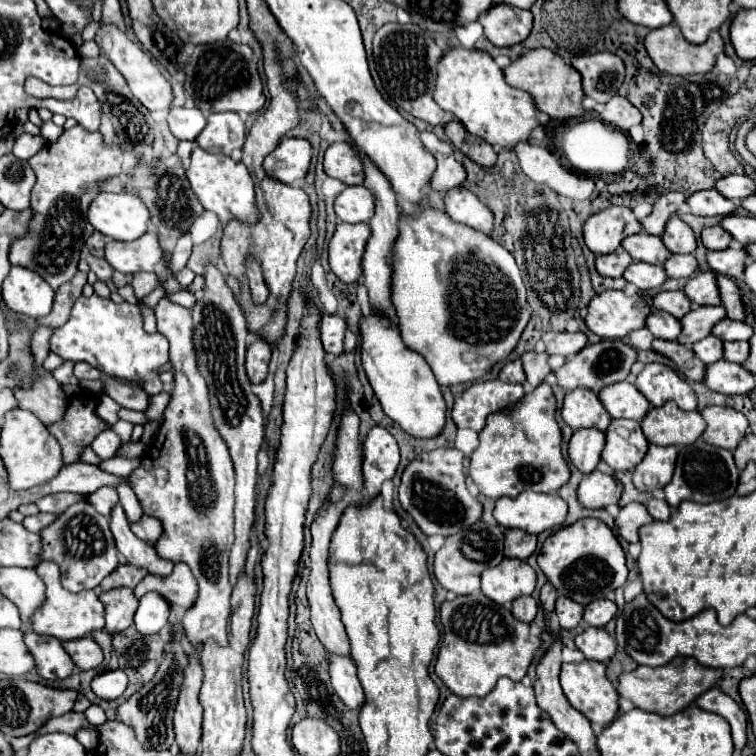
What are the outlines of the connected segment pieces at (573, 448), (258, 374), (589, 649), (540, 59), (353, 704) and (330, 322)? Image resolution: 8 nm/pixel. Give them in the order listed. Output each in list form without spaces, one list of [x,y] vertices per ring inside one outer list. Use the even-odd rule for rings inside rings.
[[[578,429],[568,443],[568,457],[580,473],[590,473],[600,461],[606,435],[596,429]]]
[[[254,341],[246,349],[246,375],[250,383],[262,383],[268,375],[272,347],[266,341]]]
[[[586,627],[574,641],[586,659],[600,663],[608,663],[608,659],[616,653],[616,639],[602,627]]]
[[[544,47],[538,49],[530,49],[528,53],[520,55],[516,61],[512,61],[508,67],[504,67],[504,77],[506,81],[522,91],[528,91],[536,103],[536,107],[550,115],[550,119],[554,121],[568,121],[574,117],[582,117],[584,115],[584,107],[582,107],[582,77],[580,73],[568,65],[558,53],[548,51]]]
[[[328,653],[328,659],[330,659],[330,679],[336,693],[344,703],[348,703],[350,709],[354,711],[360,709],[360,705],[364,703],[364,691],[356,675],[354,661],[350,657],[340,657],[332,653]]]
[[[322,315],[320,319],[320,339],[326,353],[342,355],[344,351],[344,333],[346,321],[338,315]]]

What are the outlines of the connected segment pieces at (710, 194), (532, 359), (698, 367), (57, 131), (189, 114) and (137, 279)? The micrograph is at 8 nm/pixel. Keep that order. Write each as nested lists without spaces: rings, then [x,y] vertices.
[[[706,189],[690,195],[686,199],[686,205],[692,215],[700,217],[724,217],[732,215],[736,209],[736,205],[730,199],[724,199],[720,193],[716,193],[716,189]]]
[[[524,353],[522,355],[522,365],[524,365],[524,373],[528,377],[528,383],[532,387],[538,387],[546,375],[550,373],[550,367],[548,367],[548,355],[546,353]]]
[[[654,339],[652,341],[652,349],[668,359],[674,361],[678,373],[684,377],[684,379],[690,379],[690,381],[702,381],[704,379],[704,369],[706,365],[692,353],[690,347],[686,345],[680,345],[676,341],[664,341],[664,339]]]
[[[46,121],[46,123],[44,123],[44,127],[42,127],[42,133],[40,133],[40,135],[42,135],[48,143],[54,143],[54,141],[62,135],[62,131],[64,131],[62,127],[54,125],[52,121]]]
[[[174,107],[168,113],[168,125],[170,125],[170,131],[174,137],[178,137],[182,141],[184,139],[192,141],[204,129],[206,115],[198,107],[192,107],[192,109]]]
[[[140,273],[140,275],[134,275],[132,279],[132,287],[138,299],[144,299],[156,285],[158,285],[156,273]]]

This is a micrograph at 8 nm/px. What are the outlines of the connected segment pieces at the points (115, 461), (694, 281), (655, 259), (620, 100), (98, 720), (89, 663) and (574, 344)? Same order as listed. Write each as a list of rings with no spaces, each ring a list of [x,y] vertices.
[[[112,457],[112,459],[106,459],[100,463],[102,471],[108,471],[108,473],[114,473],[114,475],[120,475],[120,477],[128,477],[128,471],[136,469],[140,463],[140,459],[122,459],[122,457]]]
[[[712,271],[698,273],[684,285],[684,295],[692,305],[720,305],[716,277]]]
[[[640,231],[622,241],[622,247],[632,255],[634,261],[646,261],[652,265],[662,265],[670,255],[660,237],[652,237],[646,231]]]
[[[616,95],[604,105],[604,111],[600,113],[600,119],[604,123],[610,123],[610,125],[618,127],[620,131],[628,131],[632,125],[638,125],[642,121],[642,115],[628,99]]]
[[[90,705],[86,711],[84,711],[84,715],[86,715],[86,721],[90,723],[90,725],[102,725],[104,721],[106,721],[106,715],[104,715],[104,711],[98,707],[98,705]]]
[[[84,637],[84,639],[76,639],[72,643],[64,643],[64,649],[72,657],[74,665],[82,671],[94,669],[102,663],[102,649],[92,637]]]
[[[544,333],[542,341],[546,343],[548,355],[562,355],[562,357],[576,355],[588,343],[584,333]]]

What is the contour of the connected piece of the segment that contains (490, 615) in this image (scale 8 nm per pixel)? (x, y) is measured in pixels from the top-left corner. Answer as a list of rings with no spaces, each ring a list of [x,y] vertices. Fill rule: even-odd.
[[[480,591],[444,601],[440,605],[440,621],[444,639],[434,671],[452,693],[460,697],[484,697],[502,675],[522,681],[536,651],[528,623],[520,623],[506,607],[486,599]]]

